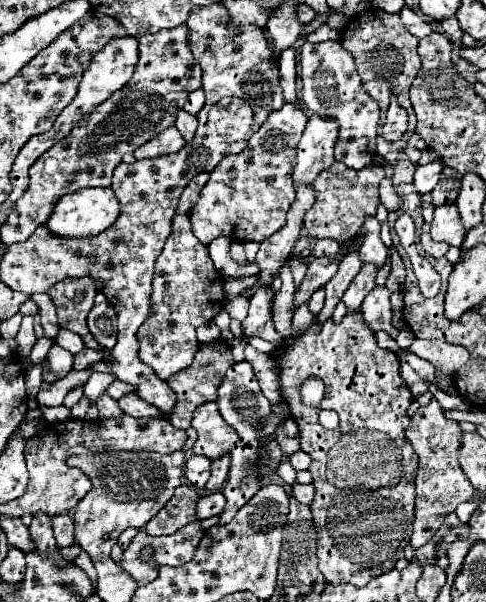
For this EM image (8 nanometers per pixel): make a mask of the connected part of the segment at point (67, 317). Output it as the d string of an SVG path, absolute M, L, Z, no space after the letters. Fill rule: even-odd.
M88 277L80 279L62 279L60 283L52 285L48 291L50 299L58 311L58 325L60 329L76 331L86 347L98 349L96 339L90 335L86 327L86 315L94 305L94 295L98 293L96 281ZM52 289L56 289L56 299L52 297Z

